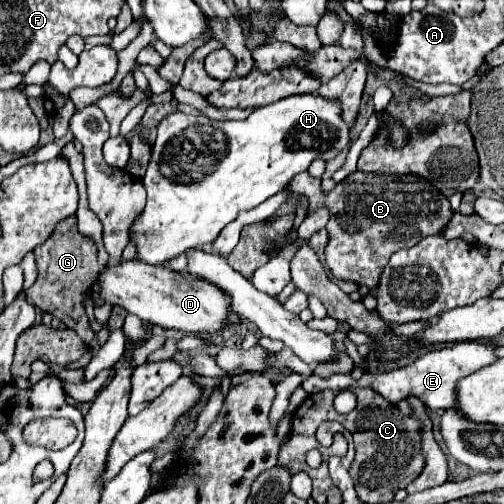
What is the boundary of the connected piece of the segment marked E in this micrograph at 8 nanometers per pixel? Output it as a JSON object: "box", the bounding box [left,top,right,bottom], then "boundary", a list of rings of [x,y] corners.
{"box":[301,341,496,409],"boundary":[[[476,341],[452,343],[450,347],[428,351],[426,355],[418,357],[414,363],[404,365],[400,369],[384,371],[384,373],[378,373],[378,375],[364,373],[358,380],[353,379],[351,375],[344,374],[333,374],[328,379],[322,379],[313,374],[306,378],[301,386],[309,395],[325,389],[340,391],[370,387],[370,389],[376,389],[392,405],[396,405],[398,401],[404,401],[410,395],[414,395],[430,409],[452,409],[456,405],[456,381],[474,373],[476,369],[482,369],[482,367],[494,363],[496,361],[494,349],[496,349],[494,345],[482,345],[482,343],[476,343]]]}

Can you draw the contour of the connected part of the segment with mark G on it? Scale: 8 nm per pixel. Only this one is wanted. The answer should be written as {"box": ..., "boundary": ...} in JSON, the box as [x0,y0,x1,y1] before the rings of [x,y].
{"box":[26,215,100,343],"boundary":[[[72,215],[56,227],[52,237],[46,243],[42,243],[34,251],[34,255],[36,255],[36,263],[38,263],[40,273],[38,273],[36,283],[26,291],[26,297],[38,309],[58,317],[68,329],[74,329],[80,335],[80,339],[84,339],[84,343],[90,343],[94,333],[88,325],[88,317],[86,317],[84,305],[82,305],[82,297],[84,297],[86,289],[100,275],[100,265],[96,261],[94,243],[88,237],[78,233],[76,217]]]}

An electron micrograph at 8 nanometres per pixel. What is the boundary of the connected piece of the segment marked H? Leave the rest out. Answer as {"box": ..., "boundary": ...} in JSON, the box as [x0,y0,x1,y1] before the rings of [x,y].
{"box":[130,95,350,265],"boundary":[[[292,95],[292,97],[286,97],[286,99],[280,99],[272,105],[264,105],[260,109],[256,109],[248,119],[244,121],[214,121],[206,115],[184,115],[184,113],[170,113],[168,117],[164,117],[164,121],[160,121],[160,127],[158,127],[158,143],[154,143],[154,151],[152,151],[152,159],[148,163],[148,171],[146,171],[146,177],[144,177],[144,187],[148,191],[148,203],[144,207],[144,211],[138,215],[138,219],[130,225],[130,239],[132,243],[136,245],[136,259],[138,261],[146,261],[146,263],[152,263],[152,265],[166,265],[168,261],[172,261],[174,257],[178,257],[180,253],[188,251],[188,249],[194,249],[194,247],[200,247],[204,243],[212,243],[220,231],[232,223],[236,219],[236,215],[240,211],[246,211],[246,209],[254,209],[256,205],[264,203],[266,199],[270,199],[272,195],[276,195],[278,191],[282,191],[290,179],[296,175],[296,173],[302,173],[308,169],[308,165],[314,161],[314,159],[332,159],[334,155],[338,155],[346,143],[350,141],[348,139],[350,135],[350,129],[344,125],[342,117],[340,117],[340,105],[338,101],[328,101],[320,95]]]}

